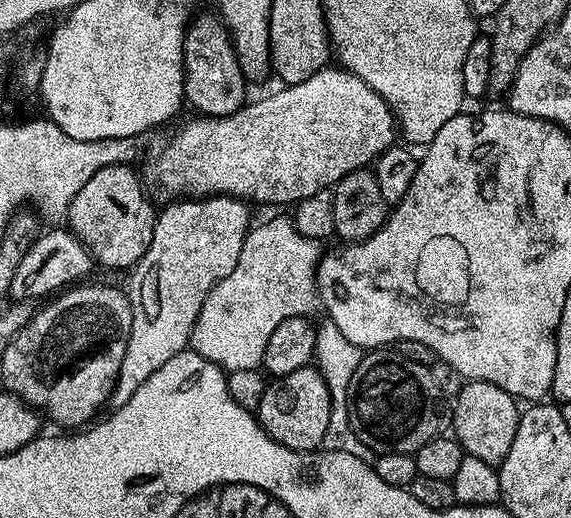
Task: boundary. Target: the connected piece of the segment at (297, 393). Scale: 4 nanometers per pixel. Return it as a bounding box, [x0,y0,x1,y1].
[256,365,332,451]

